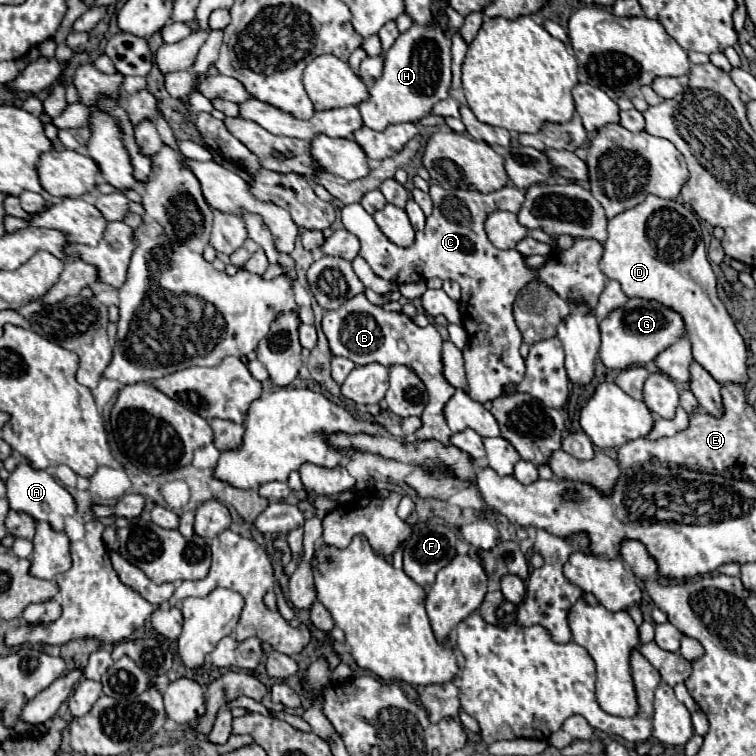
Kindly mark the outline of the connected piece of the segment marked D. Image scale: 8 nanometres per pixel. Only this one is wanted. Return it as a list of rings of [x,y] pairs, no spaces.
[[[647,195],[643,203],[609,219],[607,231],[609,237],[603,243],[601,271],[609,279],[619,281],[627,297],[655,299],[681,313],[693,343],[695,361],[717,383],[747,385],[749,351],[717,297],[717,279],[707,259],[697,215],[677,201]]]

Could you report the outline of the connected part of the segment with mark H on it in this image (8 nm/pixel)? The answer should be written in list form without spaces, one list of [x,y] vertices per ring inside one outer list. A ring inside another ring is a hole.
[[[447,7],[447,17],[449,17],[449,31],[441,31],[439,27],[421,27],[417,23],[411,25],[411,29],[395,41],[395,45],[385,53],[385,69],[381,79],[373,83],[373,89],[369,89],[369,99],[359,105],[363,123],[373,129],[373,131],[383,131],[389,125],[395,123],[409,123],[423,119],[425,115],[431,113],[433,105],[449,97],[451,89],[451,31],[459,29],[463,25],[463,15],[459,15],[455,9]]]

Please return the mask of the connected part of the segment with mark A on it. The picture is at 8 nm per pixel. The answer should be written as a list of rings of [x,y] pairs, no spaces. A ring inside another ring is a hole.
[[[27,461],[17,465],[17,469],[9,475],[5,485],[7,485],[9,507],[13,511],[25,511],[35,521],[47,521],[55,531],[63,531],[65,517],[75,515],[75,501],[73,501],[71,493],[63,485],[59,485],[47,471],[35,469]]]

